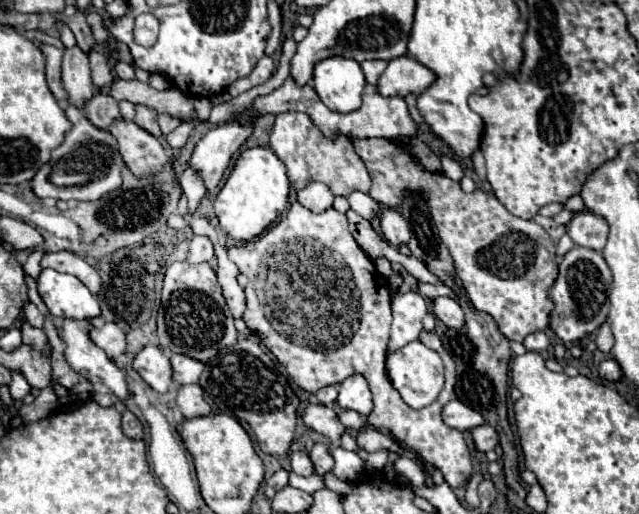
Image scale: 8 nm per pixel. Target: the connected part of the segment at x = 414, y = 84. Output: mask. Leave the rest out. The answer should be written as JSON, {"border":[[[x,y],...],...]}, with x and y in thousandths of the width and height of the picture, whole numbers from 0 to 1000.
{"border":[[[629,107],[613,115],[604,138],[592,150],[592,181],[604,189],[657,185],[673,161],[679,161],[679,154],[682,146],[670,130],[642,107]]]}

